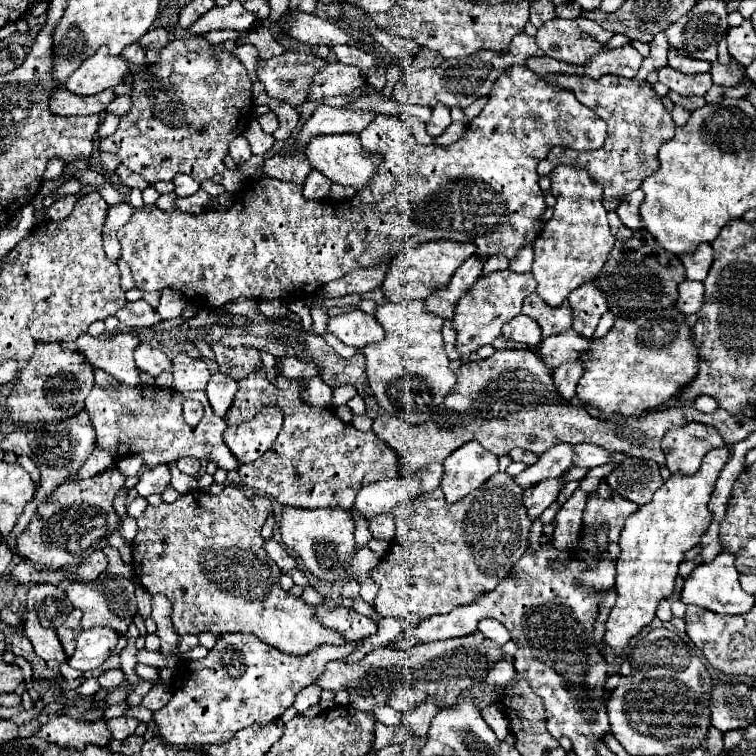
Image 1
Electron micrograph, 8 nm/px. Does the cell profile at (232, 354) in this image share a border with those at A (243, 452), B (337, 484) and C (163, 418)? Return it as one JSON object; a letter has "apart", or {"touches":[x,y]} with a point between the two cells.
{"A":"apart","B":{"touches":[250,373]},"C":"apart"}

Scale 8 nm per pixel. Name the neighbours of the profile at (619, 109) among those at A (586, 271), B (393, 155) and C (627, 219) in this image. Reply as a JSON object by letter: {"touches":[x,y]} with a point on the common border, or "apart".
{"A":{"touches":[590,178]},"B":{"touches":[587,107]},"C":{"touches":[625,196]}}

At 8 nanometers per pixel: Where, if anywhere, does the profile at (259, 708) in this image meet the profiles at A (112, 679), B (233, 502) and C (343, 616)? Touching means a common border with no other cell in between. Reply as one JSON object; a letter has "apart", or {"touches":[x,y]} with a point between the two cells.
{"A":"apart","B":{"touches":[276,647]},"C":{"touches":[353,640]}}

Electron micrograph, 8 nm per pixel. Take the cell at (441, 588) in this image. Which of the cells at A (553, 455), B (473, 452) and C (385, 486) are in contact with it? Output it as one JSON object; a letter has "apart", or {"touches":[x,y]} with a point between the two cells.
{"A":{"touches":[517,483]},"B":{"touches":[467,494]},"C":{"touches":[402,504]}}

